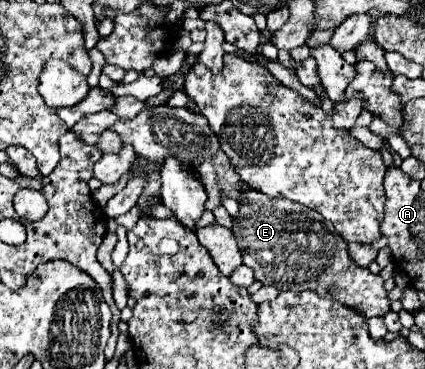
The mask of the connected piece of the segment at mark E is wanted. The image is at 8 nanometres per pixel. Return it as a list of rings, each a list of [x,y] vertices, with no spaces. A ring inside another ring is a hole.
[[[243,189],[243,201],[239,201],[239,215],[233,217],[231,233],[235,235],[243,263],[255,271],[255,279],[261,285],[297,293],[315,289],[319,297],[335,297],[335,301],[365,317],[383,317],[389,311],[383,279],[369,269],[357,267],[349,259],[347,243],[335,233],[331,221],[313,209],[287,199],[271,199],[255,189]]]

